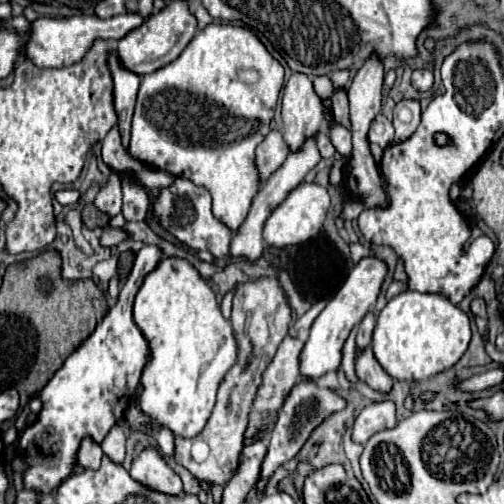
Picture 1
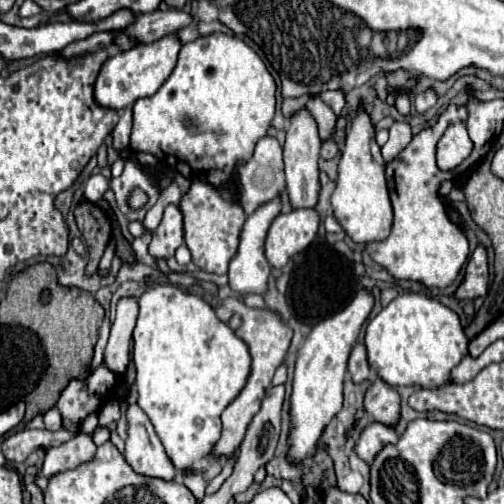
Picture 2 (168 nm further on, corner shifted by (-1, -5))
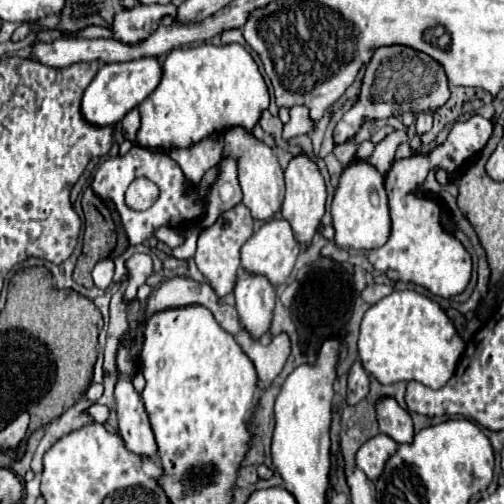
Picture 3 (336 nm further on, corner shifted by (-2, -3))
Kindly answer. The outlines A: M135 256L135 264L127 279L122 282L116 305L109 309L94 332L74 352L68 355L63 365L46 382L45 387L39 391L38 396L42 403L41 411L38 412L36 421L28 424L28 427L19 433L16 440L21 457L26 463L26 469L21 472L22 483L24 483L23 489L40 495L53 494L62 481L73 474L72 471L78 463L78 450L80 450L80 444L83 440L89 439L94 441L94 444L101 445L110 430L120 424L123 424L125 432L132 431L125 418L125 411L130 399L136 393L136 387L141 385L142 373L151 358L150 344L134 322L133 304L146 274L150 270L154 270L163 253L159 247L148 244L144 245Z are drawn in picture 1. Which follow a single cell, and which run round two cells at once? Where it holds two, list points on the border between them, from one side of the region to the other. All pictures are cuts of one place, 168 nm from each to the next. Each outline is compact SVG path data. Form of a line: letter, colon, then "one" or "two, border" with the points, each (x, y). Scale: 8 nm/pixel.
A: one

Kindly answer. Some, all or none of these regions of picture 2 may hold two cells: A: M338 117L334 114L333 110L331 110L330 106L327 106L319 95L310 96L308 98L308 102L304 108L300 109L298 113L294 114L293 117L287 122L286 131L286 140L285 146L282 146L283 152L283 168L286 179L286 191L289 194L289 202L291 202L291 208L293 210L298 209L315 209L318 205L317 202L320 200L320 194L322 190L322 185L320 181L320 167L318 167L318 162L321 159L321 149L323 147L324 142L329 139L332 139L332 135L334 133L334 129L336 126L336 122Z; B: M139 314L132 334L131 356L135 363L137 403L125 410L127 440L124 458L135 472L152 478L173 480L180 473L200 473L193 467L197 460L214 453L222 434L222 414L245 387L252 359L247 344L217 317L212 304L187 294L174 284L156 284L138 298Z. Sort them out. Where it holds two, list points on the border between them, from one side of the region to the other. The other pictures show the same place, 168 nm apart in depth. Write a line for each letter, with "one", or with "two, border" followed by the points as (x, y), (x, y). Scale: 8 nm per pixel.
A: two, border (305, 107), (315, 123), (318, 137), (323, 142)
B: two, border (136, 404), (142, 409), (154, 428), (164, 452), (170, 459), (177, 474)

